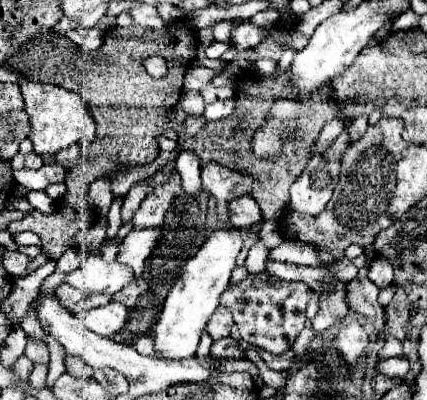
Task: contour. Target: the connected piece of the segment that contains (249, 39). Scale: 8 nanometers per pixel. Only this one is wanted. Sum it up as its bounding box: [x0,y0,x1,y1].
[230,22,264,50]

